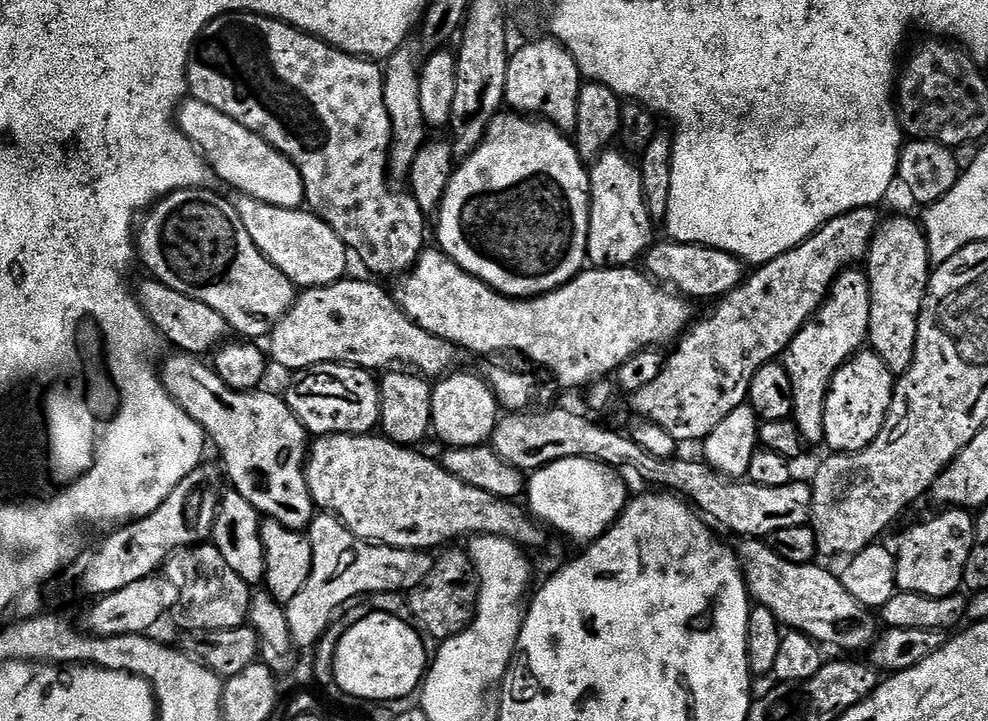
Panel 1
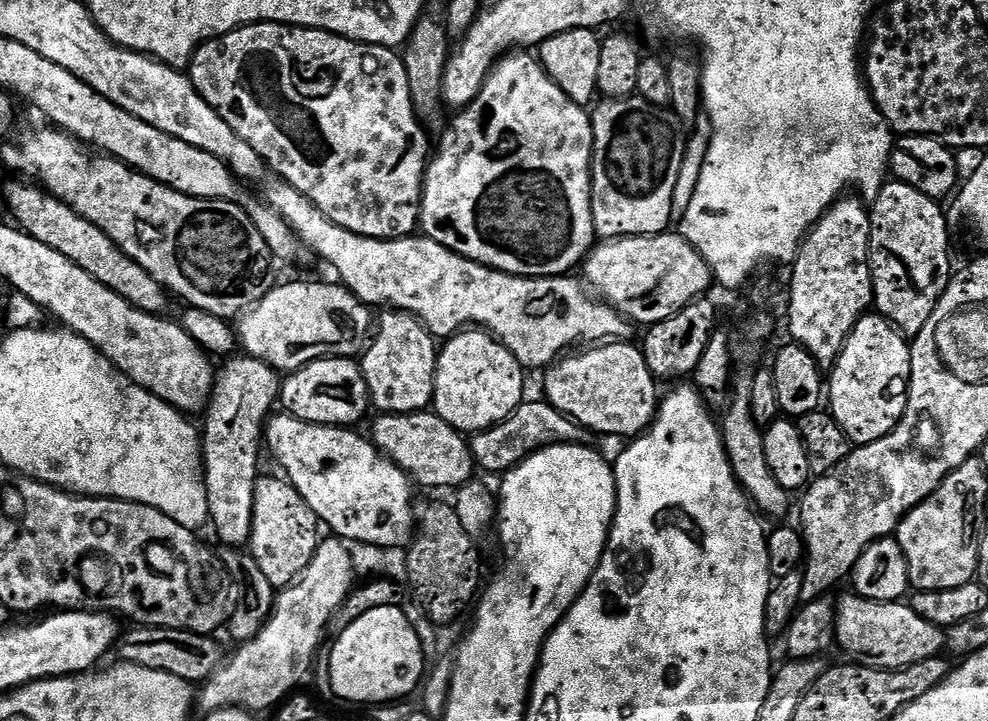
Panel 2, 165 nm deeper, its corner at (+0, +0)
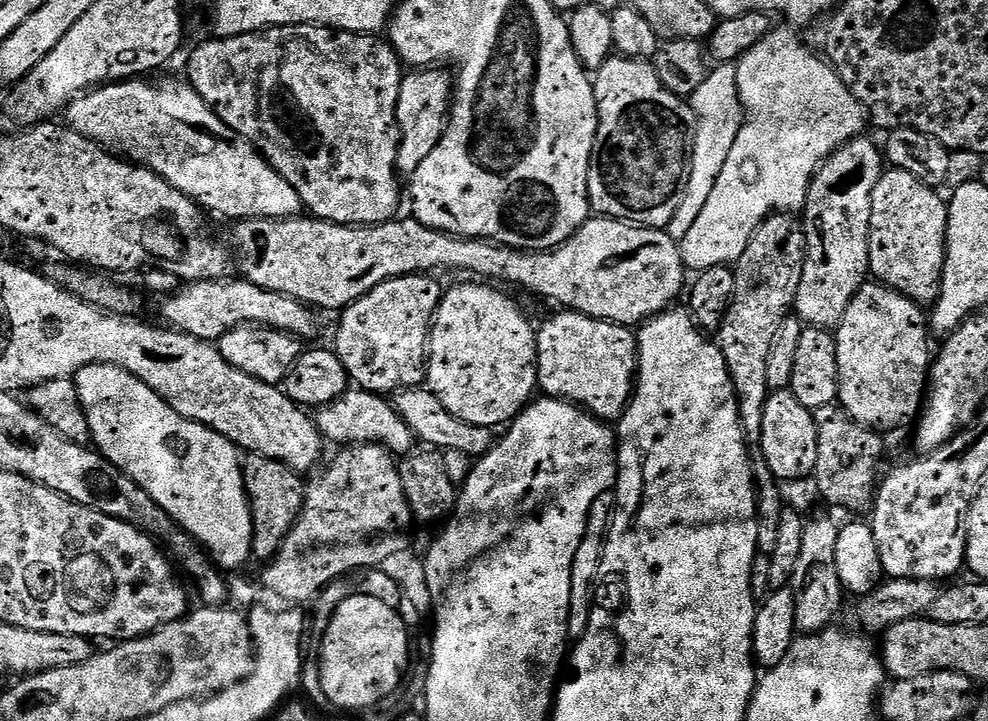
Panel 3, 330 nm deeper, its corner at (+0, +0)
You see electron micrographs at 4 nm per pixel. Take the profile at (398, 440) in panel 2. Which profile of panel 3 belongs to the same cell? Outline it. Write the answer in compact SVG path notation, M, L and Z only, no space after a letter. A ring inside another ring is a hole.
M353 387L344 392L334 402L323 404L315 409L314 419L320 435L325 441L336 443L336 446L351 446L353 444L382 444L393 454L403 454L408 452L417 443L416 435L410 426L398 414L395 403L391 399L385 398L381 393L368 392L364 388Z

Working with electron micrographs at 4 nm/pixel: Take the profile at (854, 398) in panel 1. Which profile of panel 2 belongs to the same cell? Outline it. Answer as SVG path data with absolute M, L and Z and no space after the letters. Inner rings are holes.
M866 314L853 326L826 380L826 404L846 438L856 446L878 442L900 425L912 369L909 341L885 316Z

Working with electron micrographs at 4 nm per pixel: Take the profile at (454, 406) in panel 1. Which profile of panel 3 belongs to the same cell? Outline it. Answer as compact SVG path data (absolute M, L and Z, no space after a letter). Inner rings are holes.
M468 282L472 284L460 284L457 288L448 288L444 296L440 300L440 304L436 307L436 319L432 322L432 339L428 341L428 374L426 377L426 386L438 398L438 402L442 402L442 406L446 406L446 410L450 410L450 414L454 414L454 418L462 418L462 422L470 422L474 426L486 426L495 429L496 424L501 426L507 425L516 419L525 408L528 407L533 399L534 393L537 391L536 383L536 333L537 329L532 328L532 324L528 321L528 316L507 296L499 287L493 286L488 282Z

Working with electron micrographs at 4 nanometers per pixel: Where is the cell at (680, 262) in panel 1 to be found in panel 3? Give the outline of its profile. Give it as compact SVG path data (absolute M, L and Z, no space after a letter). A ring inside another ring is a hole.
M597 215L582 225L566 243L558 248L552 249L550 252L524 252L520 248L511 248L505 244L495 244L493 240L479 240L478 238L470 238L469 236L451 236L448 232L439 232L433 228L428 228L422 222L418 222L414 218L408 220L400 220L401 218L393 218L387 220L385 224L366 224L357 226L355 224L332 224L329 220L317 220L315 218L289 218L286 220L242 220L235 225L236 228L236 248L238 260L244 263L243 279L249 280L252 284L262 286L271 292L277 292L283 296L294 298L298 302L307 304L313 309L321 310L320 308L336 308L335 310L343 310L348 305L354 303L358 298L362 298L370 290L374 290L374 286L378 286L382 282L386 282L390 278L398 278L399 276L411 276L413 274L432 274L437 270L435 268L457 268L460 272L469 272L469 277L483 278L488 282L499 282L501 285L512 283L517 284L520 288L525 288L528 292L533 292L536 296L545 296L548 300L553 300L554 303L560 304L561 309L575 310L593 316L599 320L609 320L615 324L625 326L640 326L652 319L653 316L658 316L662 312L669 311L677 303L676 300L680 296L680 291L684 288L684 275L686 269L684 267L684 259L680 253L680 245L668 235L667 231L658 228L646 228L638 224L630 224L627 220L613 220L611 216Z

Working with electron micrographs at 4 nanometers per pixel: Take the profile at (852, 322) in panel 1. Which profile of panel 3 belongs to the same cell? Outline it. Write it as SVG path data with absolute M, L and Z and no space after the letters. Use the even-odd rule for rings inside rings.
M857 138L844 144L833 155L829 156L819 168L816 169L816 176L812 180L812 185L808 187L808 197L802 209L802 221L804 225L805 242L807 244L807 252L805 254L805 269L802 270L802 280L799 283L798 294L794 307L795 315L804 321L805 325L813 328L835 329L842 322L842 318L846 314L846 306L850 306L850 302L854 298L854 294L858 294L858 290L869 279L870 269L870 214L872 213L872 195L874 194L874 186L878 186L878 182L883 178L886 171L886 156L874 141L869 138Z

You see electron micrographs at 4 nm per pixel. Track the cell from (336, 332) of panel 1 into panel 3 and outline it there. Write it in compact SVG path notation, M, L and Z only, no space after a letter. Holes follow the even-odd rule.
M243 278L188 282L163 302L165 304L161 306L160 312L168 319L165 321L171 327L209 342L218 342L230 330L246 324L276 328L279 332L289 332L297 338L312 336L316 332L317 313L309 305L266 290Z

